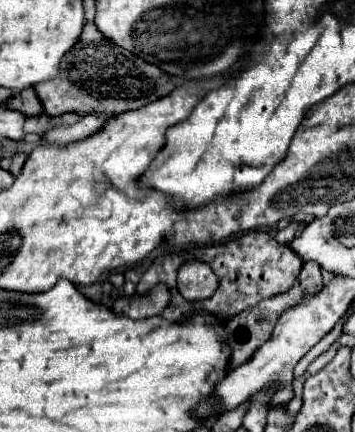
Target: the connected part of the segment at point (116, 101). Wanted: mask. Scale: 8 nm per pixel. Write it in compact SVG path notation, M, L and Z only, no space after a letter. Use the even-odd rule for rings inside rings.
M96 24L84 26L78 44L64 56L60 72L62 76L58 76L56 80L36 86L36 92L48 116L60 116L64 112L76 112L80 116L88 112L120 114L168 96L176 86L174 80L158 66L148 64L134 52L126 52L124 48L118 48L114 42L106 40L106 36L98 32Z

